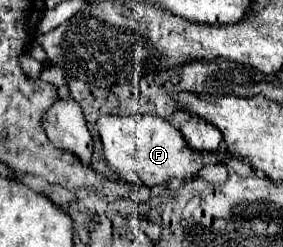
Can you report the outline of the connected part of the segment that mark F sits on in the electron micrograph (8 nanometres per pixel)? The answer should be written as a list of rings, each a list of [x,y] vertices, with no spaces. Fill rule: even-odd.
[[[100,115],[96,121],[104,157],[116,177],[128,185],[162,185],[170,177],[190,177],[206,163],[218,163],[220,153],[198,153],[188,147],[176,127],[158,115]]]

